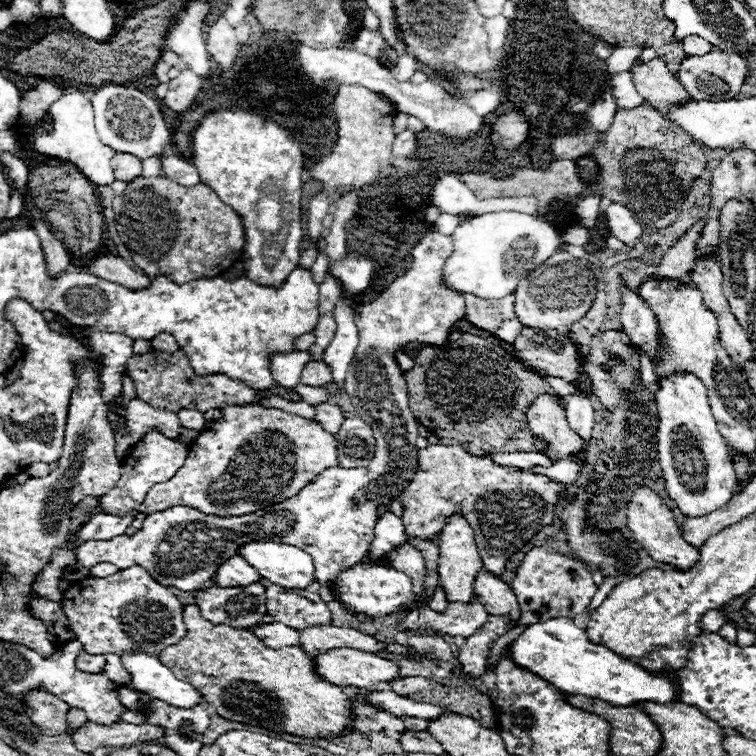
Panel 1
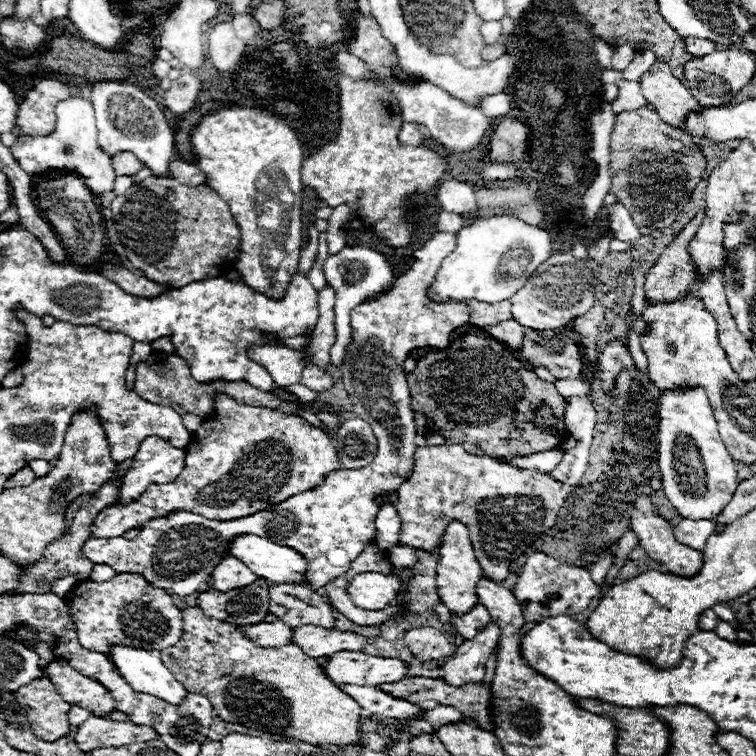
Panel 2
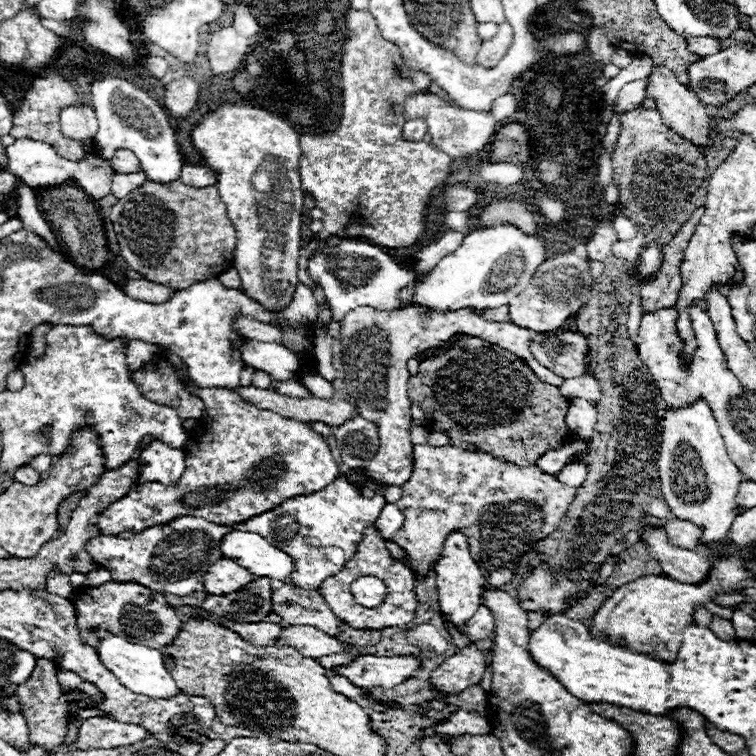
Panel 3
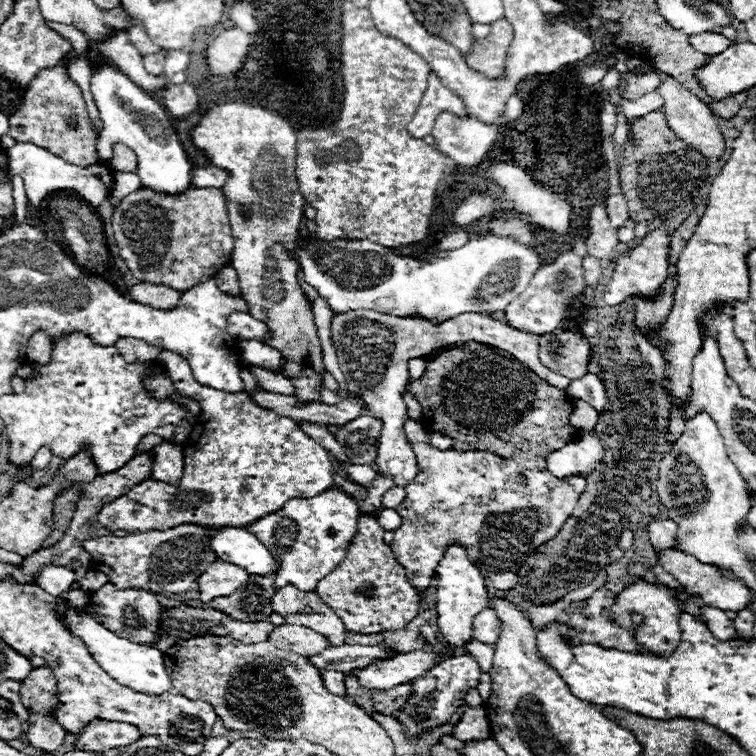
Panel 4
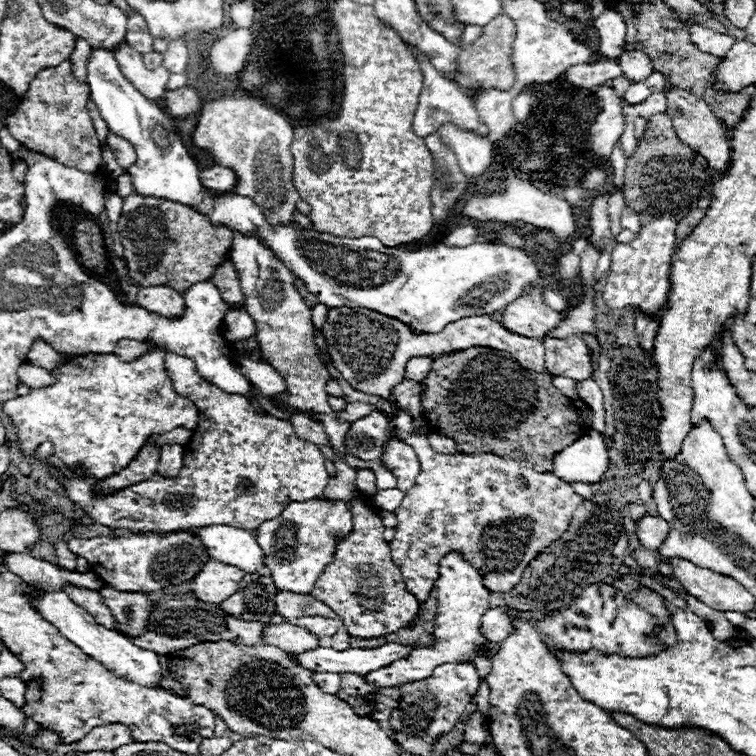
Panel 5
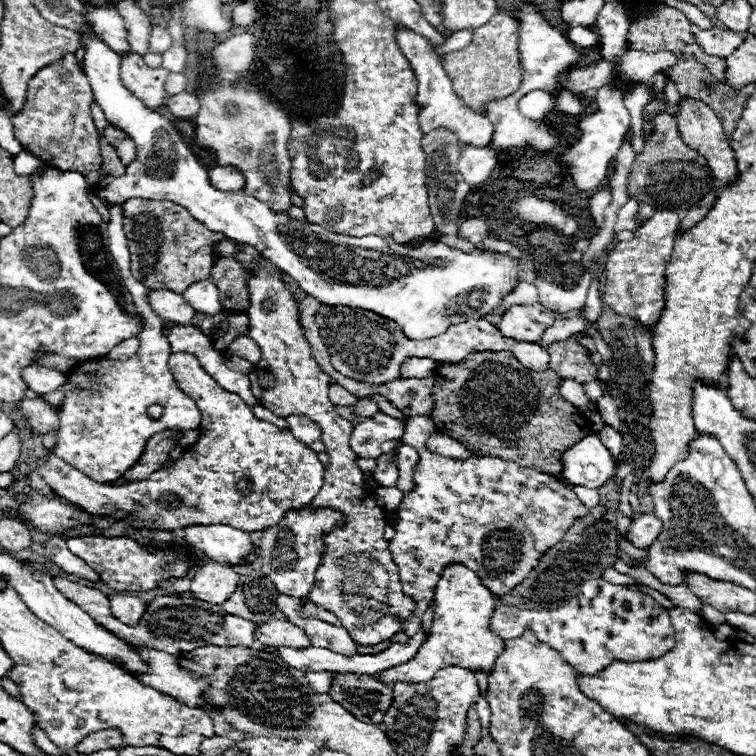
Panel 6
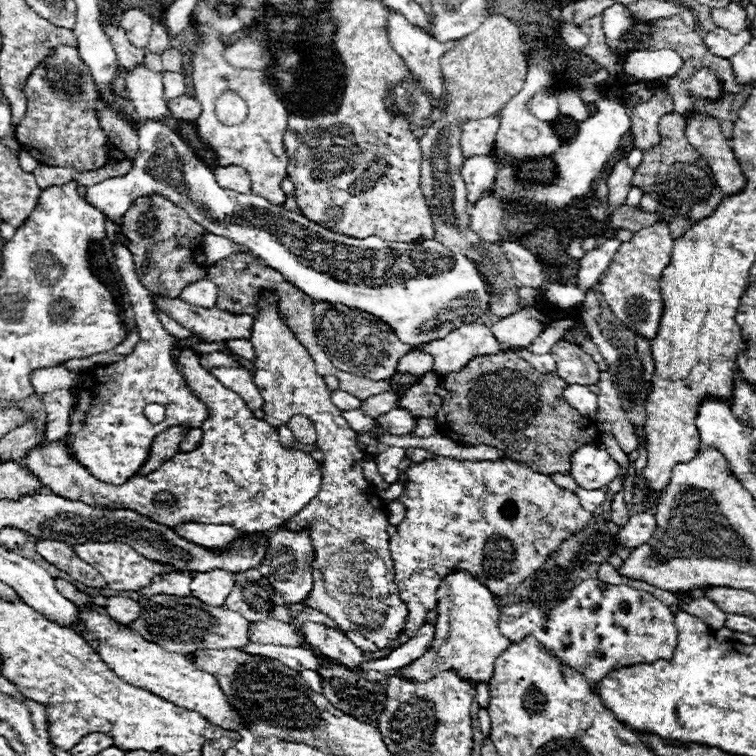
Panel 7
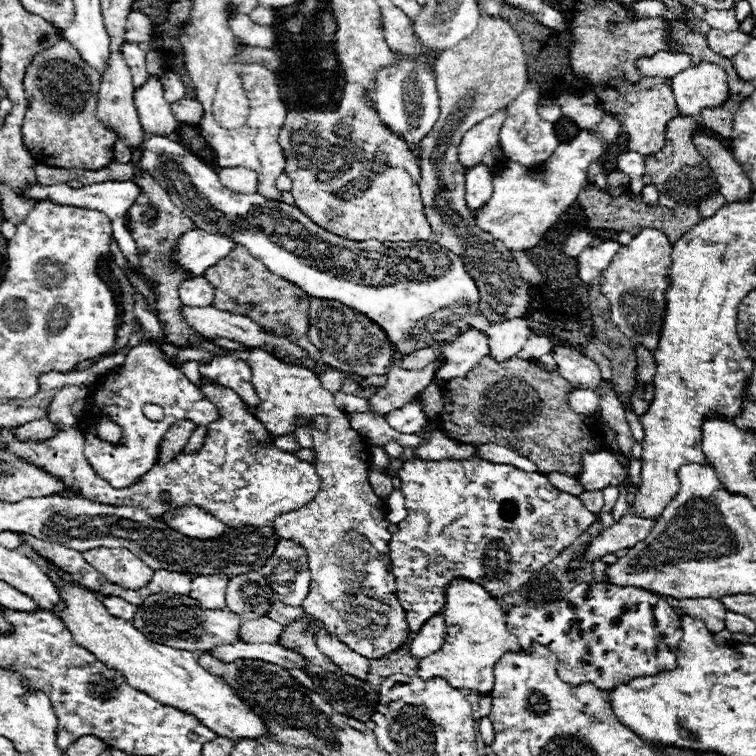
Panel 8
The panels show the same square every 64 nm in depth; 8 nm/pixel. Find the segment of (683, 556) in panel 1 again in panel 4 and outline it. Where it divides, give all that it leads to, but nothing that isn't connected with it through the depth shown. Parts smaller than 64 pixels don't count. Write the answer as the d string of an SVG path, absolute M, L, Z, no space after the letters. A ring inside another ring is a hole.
M664 548L664 550L658 550L658 560L660 560L660 566L672 574L686 590L690 592L696 592L704 604L712 606L712 608L720 608L720 610L744 610L748 604L750 604L750 590L736 578L724 578L720 574L720 570L712 564L704 564L700 560L696 560L692 554L686 554L686 552L680 552L680 550L674 550L674 548Z

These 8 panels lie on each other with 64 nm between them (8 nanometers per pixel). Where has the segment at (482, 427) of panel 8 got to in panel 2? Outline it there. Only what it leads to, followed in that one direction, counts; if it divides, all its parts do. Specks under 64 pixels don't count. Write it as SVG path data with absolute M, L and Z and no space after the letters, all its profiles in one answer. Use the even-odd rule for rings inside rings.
M466 334L462 338L456 338L450 342L444 350L428 352L424 358L416 362L416 370L406 374L410 396L412 396L412 410L420 412L424 418L432 420L428 422L428 428L446 440L452 440L460 446L464 446L472 454L488 454L492 458L504 458L504 456L524 456L524 454L536 454L556 448L556 436L540 432L534 426L534 410L540 402L546 402L554 408L554 412L560 418L560 430L564 430L564 410L566 400L556 392L552 382L540 380L532 370L528 370L520 360L512 356L510 350L506 350L502 344L498 344L492 338L480 338Z

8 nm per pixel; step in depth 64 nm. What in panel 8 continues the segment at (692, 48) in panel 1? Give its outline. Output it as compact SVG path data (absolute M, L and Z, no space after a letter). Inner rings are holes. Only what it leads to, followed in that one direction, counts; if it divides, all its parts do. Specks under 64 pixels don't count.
M712 28L706 34L706 42L712 48L712 52L716 52L716 54L720 54L724 58L732 58L736 52L740 52L748 44L748 40L750 40L750 34L744 34L740 30L722 32L722 30Z

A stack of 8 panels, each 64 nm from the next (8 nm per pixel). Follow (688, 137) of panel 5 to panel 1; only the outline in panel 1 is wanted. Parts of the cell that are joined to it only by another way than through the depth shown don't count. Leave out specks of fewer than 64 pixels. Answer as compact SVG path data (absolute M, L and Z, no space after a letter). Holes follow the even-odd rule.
M654 58L646 64L640 64L636 60L630 68L630 74L640 96L648 104L652 104L660 114L666 114L672 102L690 98L690 94L684 90L684 86L676 80L676 76L666 68L666 64L660 58Z

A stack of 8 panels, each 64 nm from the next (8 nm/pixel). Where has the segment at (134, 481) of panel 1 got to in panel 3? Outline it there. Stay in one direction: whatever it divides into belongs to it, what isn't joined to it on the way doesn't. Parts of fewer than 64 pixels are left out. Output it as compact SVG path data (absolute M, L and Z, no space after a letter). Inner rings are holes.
M152 440L148 446L144 446L138 456L138 462L140 462L140 472L138 480L134 482L134 488L140 488L146 482L172 484L182 476L186 468L184 452L160 440Z

